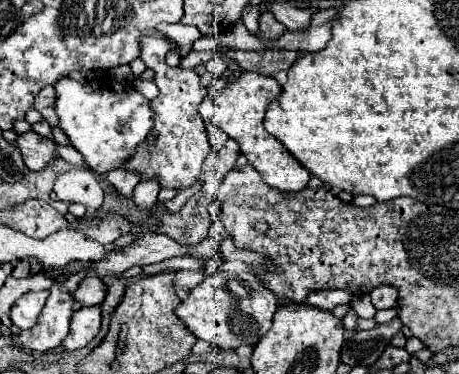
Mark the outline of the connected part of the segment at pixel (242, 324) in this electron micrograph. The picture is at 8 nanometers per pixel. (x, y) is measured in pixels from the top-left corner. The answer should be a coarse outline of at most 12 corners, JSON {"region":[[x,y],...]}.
{"region":[[217,270],[175,314],[215,348],[255,346],[277,298]]}

